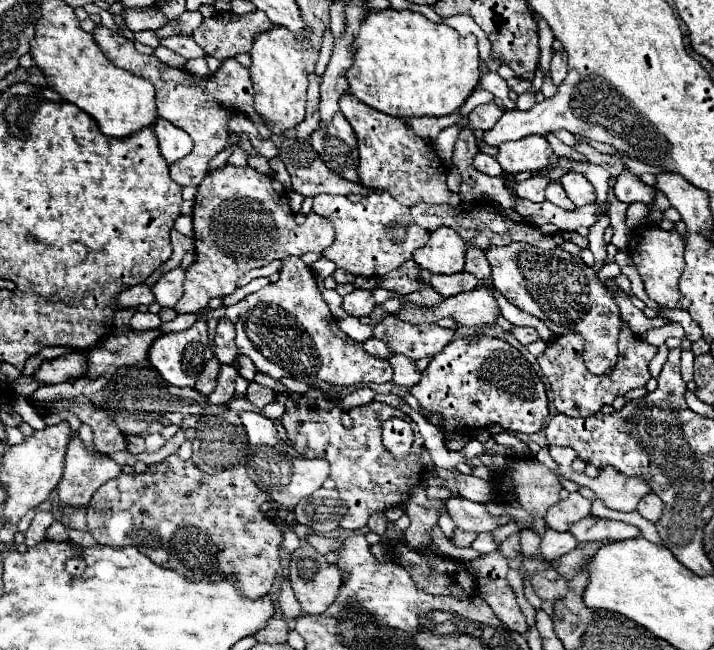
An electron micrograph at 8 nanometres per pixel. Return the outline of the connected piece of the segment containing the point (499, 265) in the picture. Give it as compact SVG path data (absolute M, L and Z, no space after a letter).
M523 242L491 248L487 260L493 270L493 286L513 306L543 320L555 336L577 334L585 340L583 362L591 374L605 374L617 362L617 334L621 330L619 306L599 282L591 266L565 250L541 250Z

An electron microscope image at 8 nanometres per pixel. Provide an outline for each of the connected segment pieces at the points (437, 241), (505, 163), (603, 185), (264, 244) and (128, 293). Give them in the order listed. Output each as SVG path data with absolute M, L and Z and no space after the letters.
M439 228L431 232L429 242L415 252L413 260L431 274L457 274L463 272L465 252L467 246L453 228Z
M531 134L517 142L503 142L499 146L497 162L505 172L517 174L545 168L551 162L551 154L553 150L549 142L539 134Z
M573 162L573 170L583 172L591 180L591 184L597 190L597 204L603 204L607 200L607 190L609 190L609 178L611 178L609 172L589 162Z
M223 166L221 170L209 172L195 194L195 206L193 206L193 228L195 228L195 264L187 268L185 272L185 294L175 306L179 314L185 312L197 312L207 306L211 298L223 298L233 294L235 282L241 274L265 266L271 260L287 258L287 256L303 256L307 252L323 252L327 246L335 240L335 228L331 222L315 212L309 212L303 226L295 222L295 214L289 208L287 192L271 176L259 174L249 166Z
M139 284L139 286L127 288L125 292L119 294L119 298L117 298L117 308L125 308L125 306L133 308L133 306L139 306L139 304L147 304L147 306L149 306L151 302L155 302L153 292L151 292L145 284Z

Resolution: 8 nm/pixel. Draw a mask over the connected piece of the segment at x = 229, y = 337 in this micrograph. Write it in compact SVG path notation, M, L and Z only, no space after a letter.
M221 318L215 334L215 358L219 364L233 364L235 362L235 326L231 320Z

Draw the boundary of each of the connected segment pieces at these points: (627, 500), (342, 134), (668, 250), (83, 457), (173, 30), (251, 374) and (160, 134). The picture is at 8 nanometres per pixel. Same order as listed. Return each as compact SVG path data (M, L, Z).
M603 468L597 478L589 478L587 474L573 472L571 478L577 486L587 486L595 492L595 496L611 510L633 512L643 496L647 496L651 486L639 476L623 476L613 468Z
M337 112L329 124L321 124L311 134L309 142L333 172L341 172L341 176L355 180L359 164L357 138L341 112Z
M643 224L635 228L629 236L629 246L627 252L631 252L631 260L643 280L645 292L651 300L661 304L663 308L679 308L681 292L679 292L679 278L685 270L685 260L683 260L683 238L679 236L677 230L663 230L655 224Z
M75 436L67 448L65 472L57 486L57 498L65 506L89 504L93 492L111 478L121 474L121 466L107 454L91 454Z
M183 12L179 18L171 20L165 28L157 30L159 38L167 38L171 34L181 34L181 36L189 36L195 28L199 28L203 22L203 16L199 12Z
M239 354L239 360L237 360L239 364L237 364L237 368L239 368L239 374L245 378L245 380L253 380L255 378L255 374L257 374L257 368L255 368L255 364L247 358L247 356L241 356Z
M159 118L155 128L153 128L157 140L159 140L159 150L161 150L161 156L173 164L177 160L181 160L183 156L187 156L193 148L193 142L191 138L187 136L187 132L175 128L171 122Z

